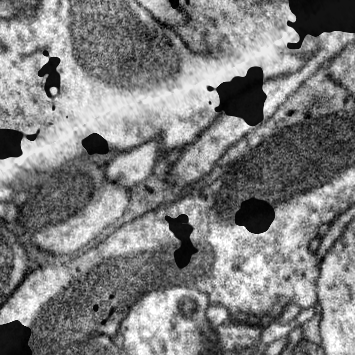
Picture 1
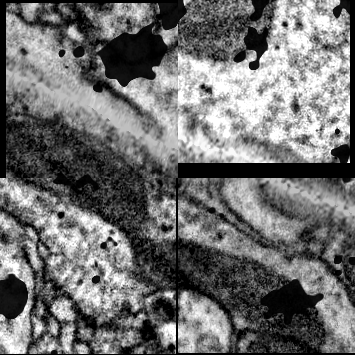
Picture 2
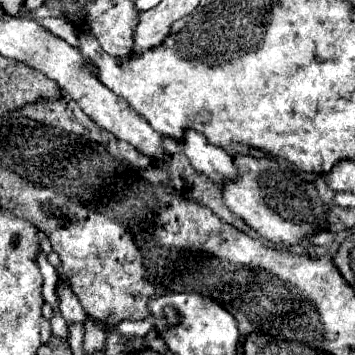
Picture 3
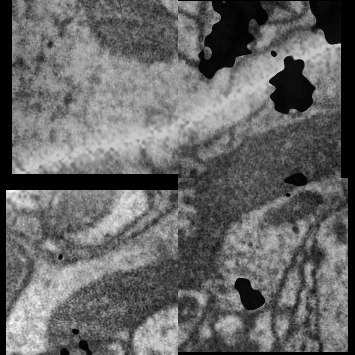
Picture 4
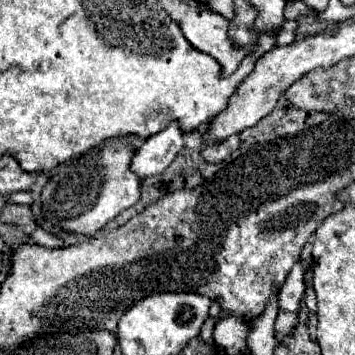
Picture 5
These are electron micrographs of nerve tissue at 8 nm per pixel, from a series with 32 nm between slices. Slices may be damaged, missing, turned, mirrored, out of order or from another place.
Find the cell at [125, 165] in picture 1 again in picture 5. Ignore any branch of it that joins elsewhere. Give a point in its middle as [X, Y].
[154, 157]

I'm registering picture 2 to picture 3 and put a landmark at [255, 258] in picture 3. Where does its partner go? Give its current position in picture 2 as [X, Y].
[247, 252]

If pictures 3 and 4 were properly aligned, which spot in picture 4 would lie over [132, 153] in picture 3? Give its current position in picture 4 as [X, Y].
[215, 149]

